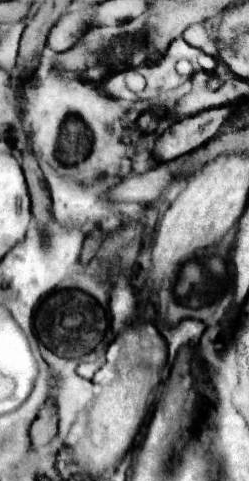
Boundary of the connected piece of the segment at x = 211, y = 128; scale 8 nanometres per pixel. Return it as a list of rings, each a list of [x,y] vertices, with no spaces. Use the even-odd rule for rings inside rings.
[[[217,107],[173,123],[163,131],[163,135],[157,137],[153,147],[153,159],[167,163],[195,151],[219,133],[231,113],[231,107]]]

